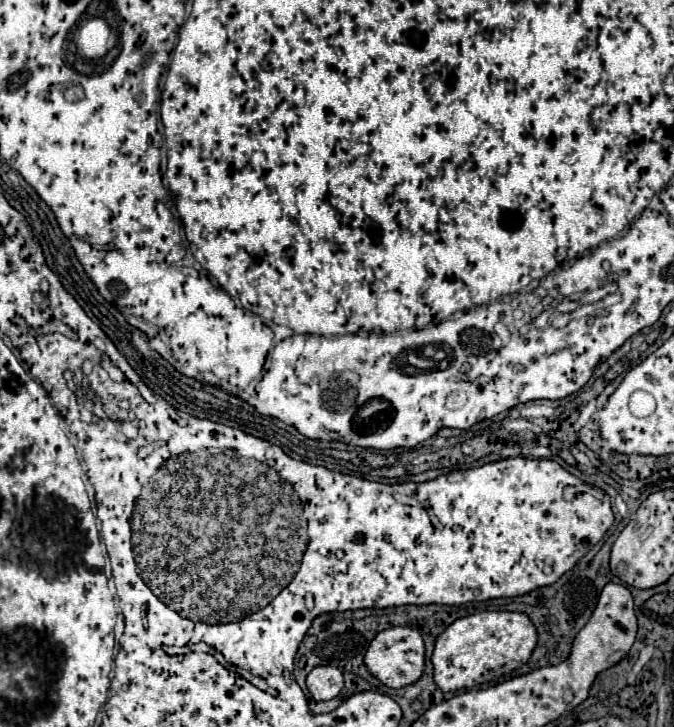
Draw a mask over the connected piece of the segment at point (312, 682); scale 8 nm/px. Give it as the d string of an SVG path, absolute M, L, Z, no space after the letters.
M315 667L307 675L307 689L315 701L329 701L343 689L343 673L337 667Z

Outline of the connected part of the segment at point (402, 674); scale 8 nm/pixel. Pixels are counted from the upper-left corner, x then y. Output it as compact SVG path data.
M389 627L385 631L379 631L369 643L363 661L369 673L377 677L383 685L395 687L395 689L411 685L421 677L423 663L425 663L425 645L423 645L421 633L411 627Z

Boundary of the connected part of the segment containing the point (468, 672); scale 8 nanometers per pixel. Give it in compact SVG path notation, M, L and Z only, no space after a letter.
M481 611L455 619L436 638L431 655L433 679L443 693L471 689L475 685L495 681L517 665L525 665L535 649L535 625L525 613L513 611Z

